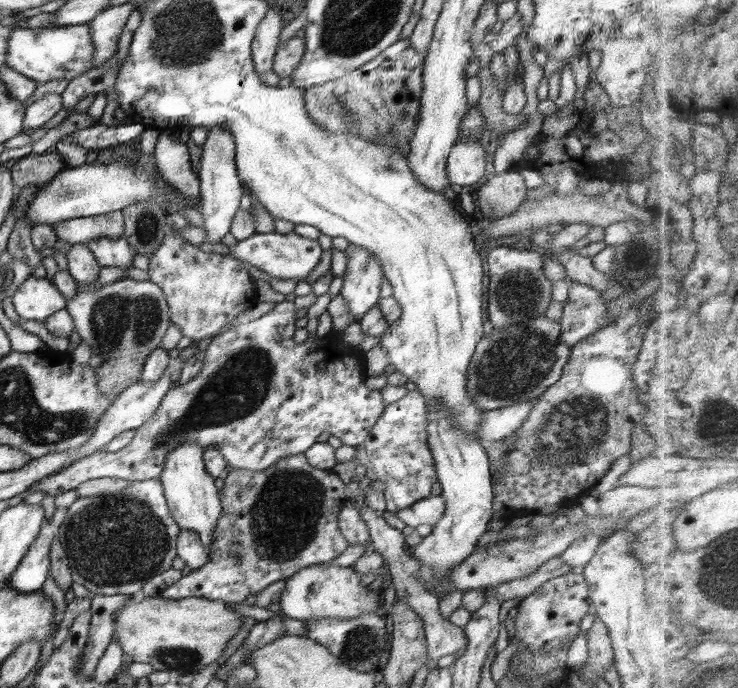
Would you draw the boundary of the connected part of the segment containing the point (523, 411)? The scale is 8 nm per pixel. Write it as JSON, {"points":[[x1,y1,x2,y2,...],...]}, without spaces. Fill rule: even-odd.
{"points":[[526,399,504,408,486,410,476,431,476,437,494,442,514,435,528,418,537,399]]}

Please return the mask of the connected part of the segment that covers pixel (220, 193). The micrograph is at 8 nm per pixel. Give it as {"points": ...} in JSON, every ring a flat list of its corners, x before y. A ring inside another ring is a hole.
{"points":[[212,127,208,131,208,138,202,144,202,160,200,160,200,172,198,179,200,184,200,208,199,212,204,216,204,228,206,230,206,242,210,244,221,242,223,236,230,232,231,224,238,209,240,200,244,195,240,178,238,178,235,158,235,146,232,134,224,127]]}

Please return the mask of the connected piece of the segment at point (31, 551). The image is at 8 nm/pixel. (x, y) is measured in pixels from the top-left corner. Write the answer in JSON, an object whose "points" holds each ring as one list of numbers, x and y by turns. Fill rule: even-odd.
{"points":[[57,508,52,518,46,520,36,540,29,546,28,552,10,575,9,585,24,594,38,593,42,584,48,580,51,569,50,551,53,540,59,536,67,509]]}

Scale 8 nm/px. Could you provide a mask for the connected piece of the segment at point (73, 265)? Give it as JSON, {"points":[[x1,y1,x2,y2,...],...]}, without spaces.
{"points":[[74,244,65,253,68,272,78,283,94,283,100,275,101,266,87,244]]}

